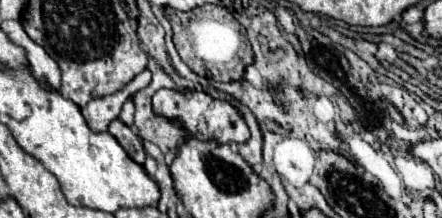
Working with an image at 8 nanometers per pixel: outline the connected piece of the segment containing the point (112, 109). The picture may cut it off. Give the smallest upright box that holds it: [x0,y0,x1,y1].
[82,70,150,132]

